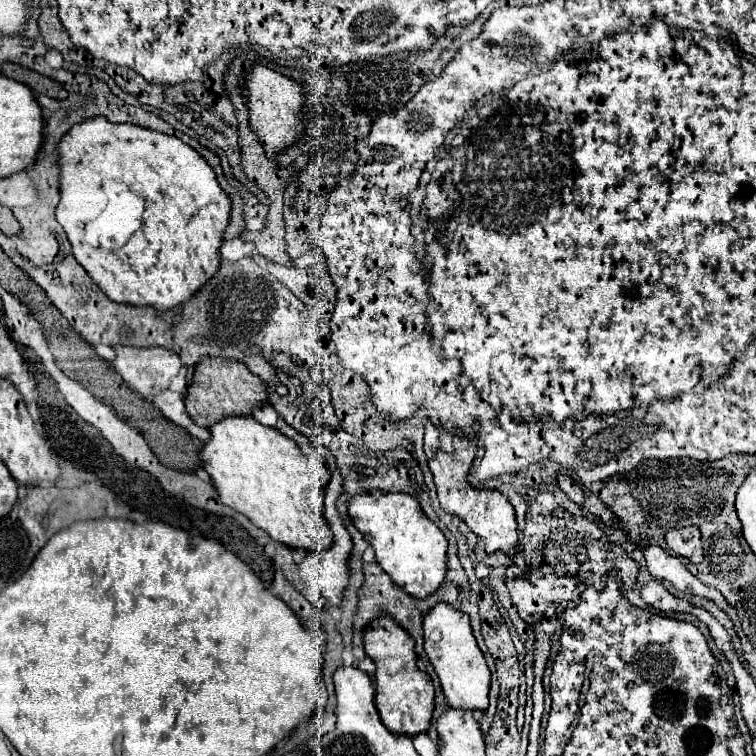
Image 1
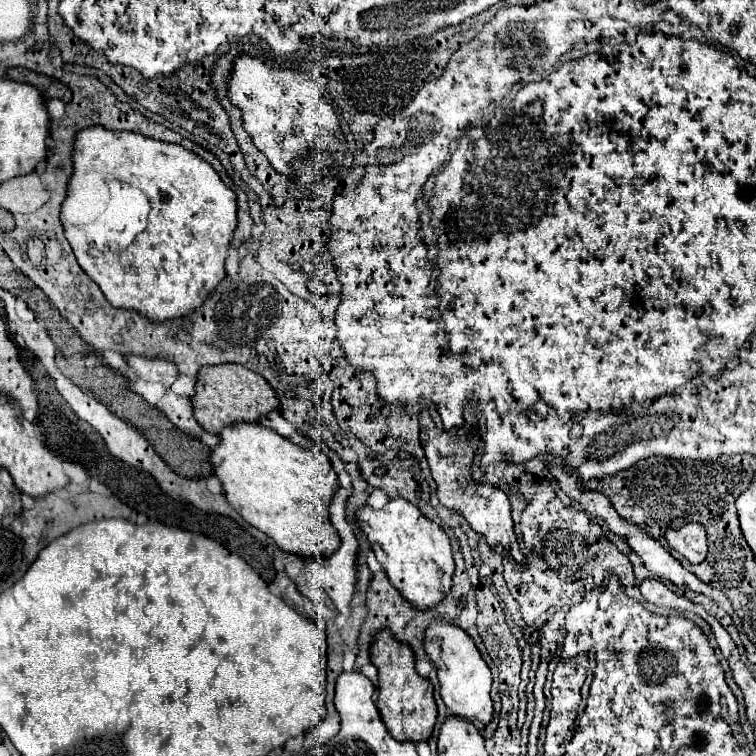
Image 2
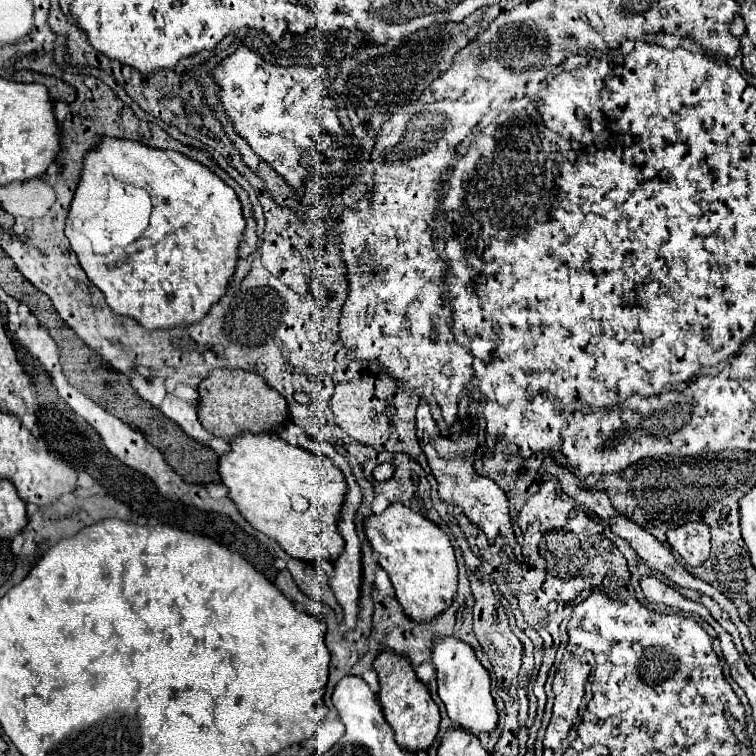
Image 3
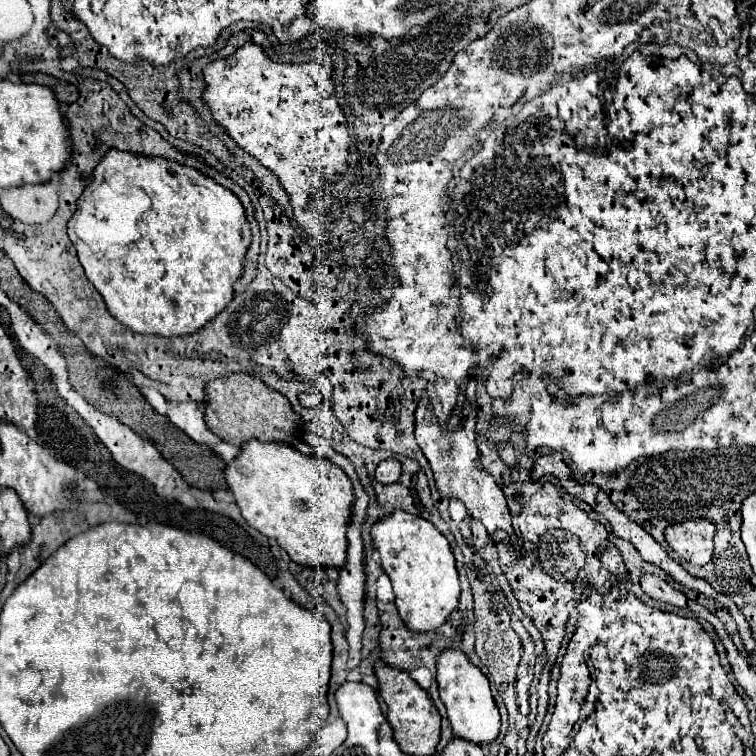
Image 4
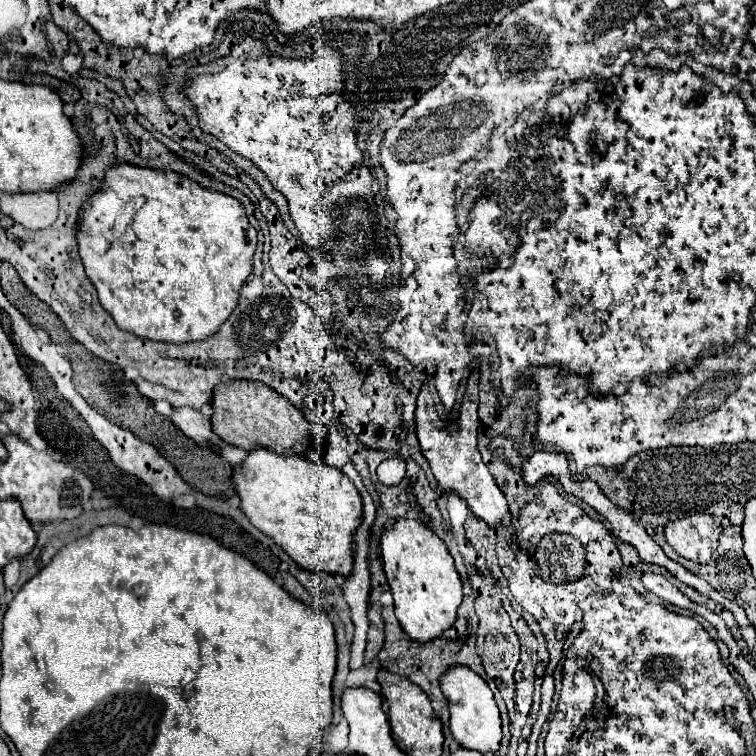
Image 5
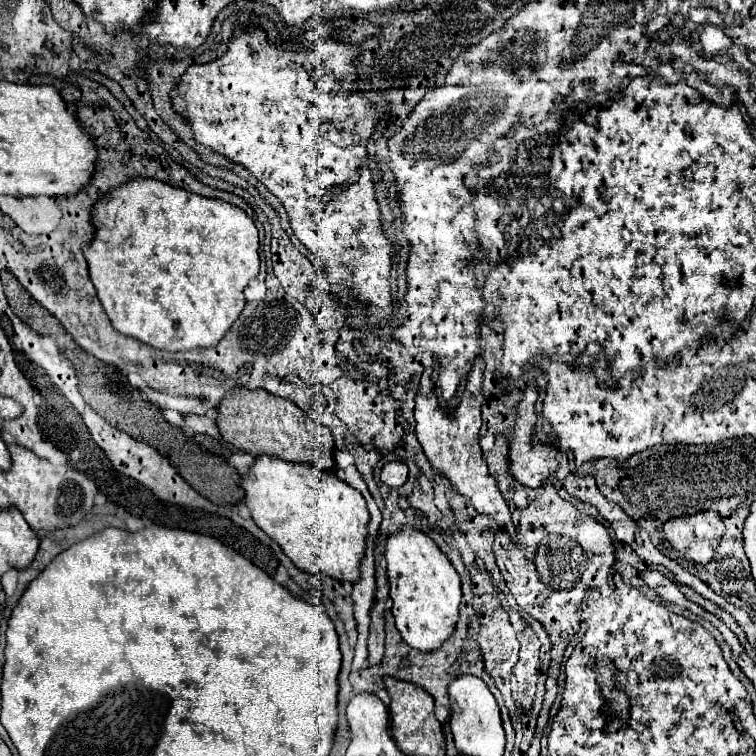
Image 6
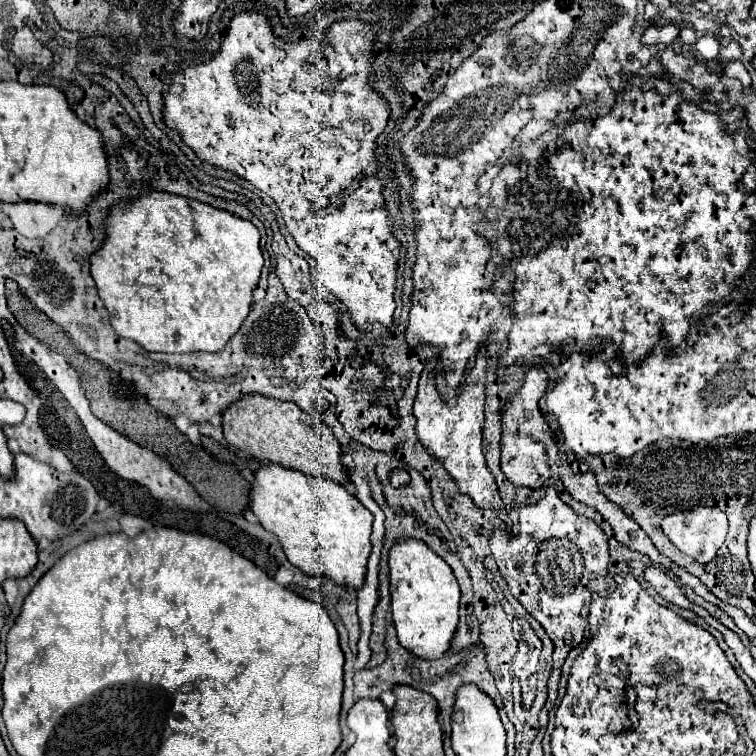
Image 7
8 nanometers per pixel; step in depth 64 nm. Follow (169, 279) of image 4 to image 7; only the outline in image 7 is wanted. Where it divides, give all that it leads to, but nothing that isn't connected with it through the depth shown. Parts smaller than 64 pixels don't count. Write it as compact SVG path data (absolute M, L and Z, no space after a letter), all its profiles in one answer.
M148 192L148 196L140 196L136 204L120 204L118 208L112 210L112 216L108 216L108 240L92 256L92 278L96 280L98 296L102 298L110 314L112 328L116 330L118 336L134 340L148 352L220 352L228 344L228 340L240 330L240 326L244 324L244 320L252 310L252 292L258 286L262 266L264 266L264 256L260 252L260 232L252 222L202 202L184 200L182 196L176 194Z

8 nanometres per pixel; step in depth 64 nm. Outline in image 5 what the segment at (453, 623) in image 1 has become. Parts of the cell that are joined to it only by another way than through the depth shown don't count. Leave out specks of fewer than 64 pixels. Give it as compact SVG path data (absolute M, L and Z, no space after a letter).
M452 668L452 672L446 672L440 686L450 706L450 730L454 740L462 748L476 750L480 754L496 754L500 750L502 740L500 712L486 680L472 672L470 668Z

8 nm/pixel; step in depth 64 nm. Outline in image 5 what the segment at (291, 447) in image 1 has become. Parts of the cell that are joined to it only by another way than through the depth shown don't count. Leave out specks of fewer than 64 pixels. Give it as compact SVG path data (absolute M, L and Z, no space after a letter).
M256 448L248 452L248 458L242 466L234 468L232 476L234 488L242 500L242 512L250 518L250 522L276 540L280 548L304 570L312 572L328 572L350 576L354 562L354 532L362 520L362 496L356 486L344 476L340 470L328 464L314 464L310 458L298 456L280 456L266 448Z

